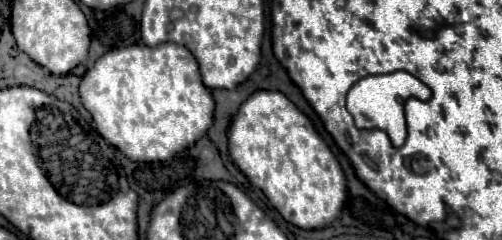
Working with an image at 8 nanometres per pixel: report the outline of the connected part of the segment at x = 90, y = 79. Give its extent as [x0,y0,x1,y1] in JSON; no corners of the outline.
[79,43,213,163]

